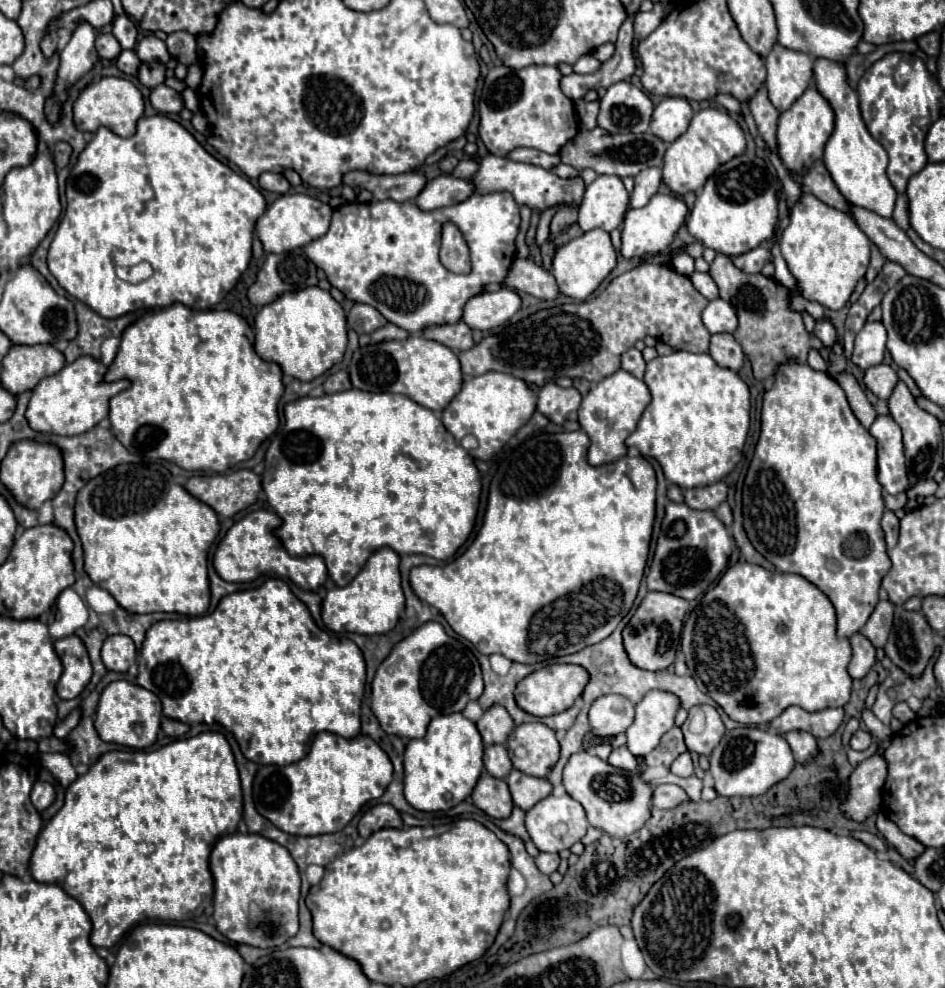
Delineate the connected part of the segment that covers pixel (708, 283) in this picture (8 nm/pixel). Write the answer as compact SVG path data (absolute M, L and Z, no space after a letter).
M693 273L693 275L691 275L691 281L693 281L695 289L697 289L703 297L707 297L709 301L719 297L719 289L717 289L717 285L715 285L715 281L711 279L709 273Z

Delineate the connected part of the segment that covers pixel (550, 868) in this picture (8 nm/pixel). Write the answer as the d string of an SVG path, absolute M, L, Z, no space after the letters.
M539 853L539 857L535 859L539 871L543 871L545 875L551 875L553 871L557 871L559 867L559 855L557 853Z

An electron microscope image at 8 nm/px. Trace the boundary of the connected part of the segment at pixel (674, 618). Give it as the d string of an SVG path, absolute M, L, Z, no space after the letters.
M657 591L647 593L647 597L641 601L639 609L631 617L629 625L623 629L625 651L637 667L647 669L647 671L659 671L659 669L667 669L669 665L673 665L687 607L689 603L675 595L657 593Z

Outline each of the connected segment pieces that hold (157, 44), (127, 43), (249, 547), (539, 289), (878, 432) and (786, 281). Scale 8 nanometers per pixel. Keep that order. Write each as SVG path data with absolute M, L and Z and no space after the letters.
M155 35L143 37L143 39L137 43L135 53L137 53L137 57L139 57L141 61L145 61L145 63L151 63L151 61L167 63L167 61L171 59L165 41L161 41L161 39L155 37Z
M121 15L113 25L113 35L119 39L123 49L133 49L137 41L137 25L127 15Z
M261 509L253 511L247 517L243 517L239 523L235 523L223 541L219 543L215 557L213 557L213 567L215 571L231 583L247 583L255 581L259 573L263 575L277 575L277 577L287 577L291 579L297 587L305 591L317 591L325 581L327 581L327 567L321 555L309 555L309 557L291 557L287 549L283 547L281 539L275 535L275 529L281 525L281 519L277 513Z
M521 257L515 259L515 263L511 265L505 277L505 285L523 293L531 293L545 301L553 301L561 295L555 277L549 271L537 267L531 259Z
M877 415L875 423L869 427L869 433L877 439L879 455L879 483L887 493L901 493L907 489L907 469L903 455L901 429L891 415Z
M775 243L773 245L773 257L775 257L775 279L781 283L781 285L785 285L793 295L801 295L801 289L799 289L799 285L797 285L797 281L795 281L795 277L789 273L789 269L787 269L787 263L783 261L783 257L781 257L781 251L779 245Z

